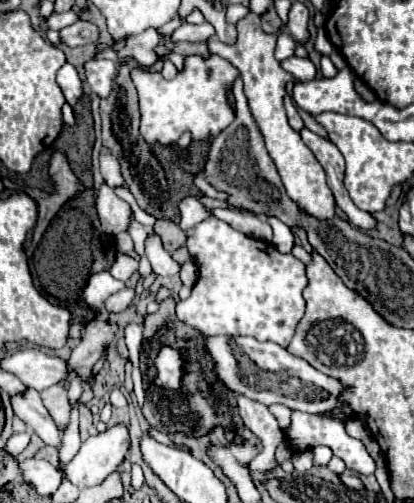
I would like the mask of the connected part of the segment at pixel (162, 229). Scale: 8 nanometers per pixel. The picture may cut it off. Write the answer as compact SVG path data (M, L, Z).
M159 219L155 223L155 233L163 239L163 245L165 245L167 251L175 251L175 249L183 247L185 241L187 241L187 233L173 221Z

